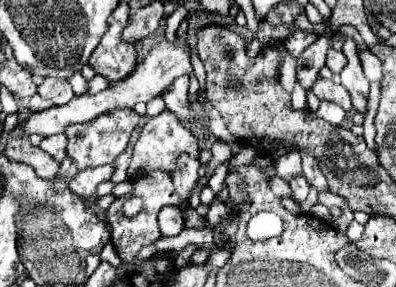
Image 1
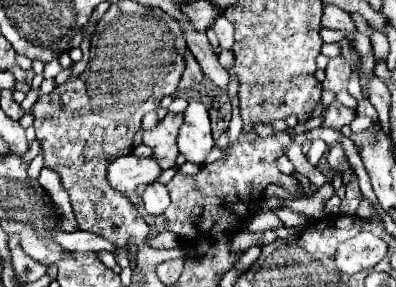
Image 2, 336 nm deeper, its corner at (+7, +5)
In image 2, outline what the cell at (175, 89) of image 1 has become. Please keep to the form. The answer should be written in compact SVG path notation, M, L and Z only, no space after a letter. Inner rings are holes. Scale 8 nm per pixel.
M188 99L188 107L184 111L184 123L178 133L178 149L196 165L202 165L208 151L214 147L214 139L210 135L210 119L208 109L198 99Z

